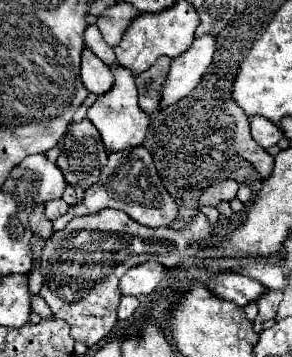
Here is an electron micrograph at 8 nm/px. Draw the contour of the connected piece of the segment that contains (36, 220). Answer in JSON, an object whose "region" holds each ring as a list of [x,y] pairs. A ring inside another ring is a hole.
{"region":[[[38,204],[30,212],[30,228],[36,236],[42,236],[44,240],[48,240],[52,236],[52,222],[46,220],[46,216],[44,216],[44,204]]]}

